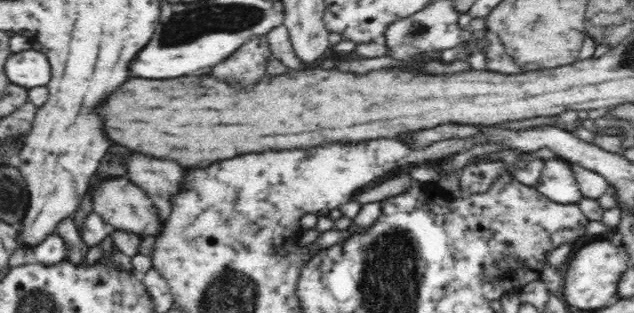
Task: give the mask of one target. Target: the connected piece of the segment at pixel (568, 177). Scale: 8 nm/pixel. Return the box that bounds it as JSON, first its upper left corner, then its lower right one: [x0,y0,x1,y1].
[534,157,583,205]

